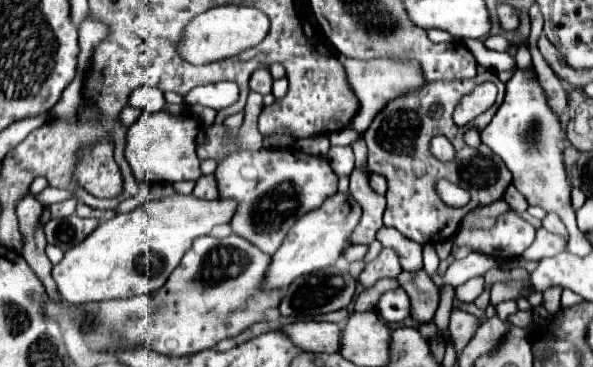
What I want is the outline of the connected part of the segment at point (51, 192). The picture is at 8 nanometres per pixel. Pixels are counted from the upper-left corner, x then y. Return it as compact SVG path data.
M48 186L46 190L42 190L38 194L38 200L42 204L54 204L54 202L60 202L60 200L68 200L68 198L76 198L70 190L62 190L62 188L52 188Z

